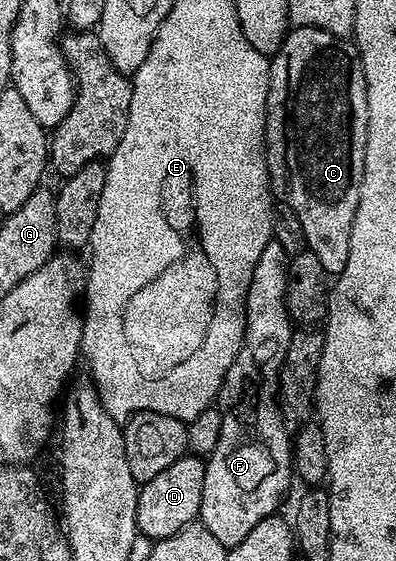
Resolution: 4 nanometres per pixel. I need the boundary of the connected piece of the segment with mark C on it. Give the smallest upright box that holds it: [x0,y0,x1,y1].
[264,26,368,276]

